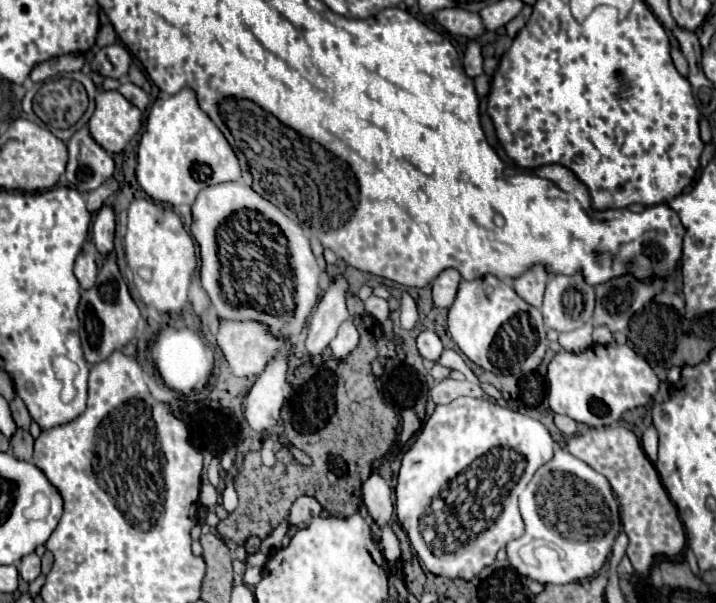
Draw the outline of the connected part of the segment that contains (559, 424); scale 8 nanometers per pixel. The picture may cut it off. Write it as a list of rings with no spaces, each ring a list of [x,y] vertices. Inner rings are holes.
[[[556,414],[556,416],[554,416],[554,424],[556,424],[556,428],[558,428],[562,434],[568,434],[568,436],[574,436],[574,434],[578,432],[578,424],[576,424],[570,416]]]

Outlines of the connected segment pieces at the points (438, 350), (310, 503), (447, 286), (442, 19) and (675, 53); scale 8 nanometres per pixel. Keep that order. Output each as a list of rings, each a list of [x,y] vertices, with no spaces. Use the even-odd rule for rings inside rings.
[[[424,330],[418,338],[416,338],[416,344],[418,344],[418,352],[420,352],[420,356],[422,358],[426,358],[426,360],[432,360],[432,362],[436,362],[438,358],[440,358],[440,354],[442,354],[442,342],[434,332],[430,332],[430,330]]]
[[[300,496],[292,504],[288,522],[290,524],[308,524],[312,520],[312,516],[320,514],[320,512],[322,512],[322,506],[318,504],[316,498],[312,498],[312,496]]]
[[[448,268],[438,274],[438,278],[432,282],[432,298],[434,304],[440,308],[448,308],[452,300],[456,298],[456,288],[460,284],[462,276],[454,268]]]
[[[444,8],[436,12],[436,20],[450,34],[458,34],[466,38],[476,38],[486,32],[480,16],[462,8]]]
[[[672,48],[672,60],[674,60],[676,70],[678,70],[682,76],[688,76],[688,62],[686,62],[684,54],[680,52],[680,48]]]

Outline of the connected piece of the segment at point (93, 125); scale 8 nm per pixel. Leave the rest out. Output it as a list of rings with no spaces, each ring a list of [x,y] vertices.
[[[98,92],[96,94],[96,110],[88,122],[90,136],[112,154],[124,150],[124,146],[132,140],[132,136],[142,126],[142,112],[128,104],[120,92]]]

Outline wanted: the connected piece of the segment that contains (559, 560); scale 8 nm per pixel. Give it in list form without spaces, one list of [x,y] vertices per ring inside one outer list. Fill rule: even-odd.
[[[562,448],[556,450],[554,458],[534,474],[526,490],[520,494],[520,512],[526,524],[526,532],[518,540],[508,542],[508,560],[520,574],[540,584],[568,584],[574,580],[594,576],[606,562],[614,538],[620,530],[618,502],[612,494],[608,480],[602,474],[598,474],[592,466],[588,466],[584,460],[572,456],[568,450]]]

